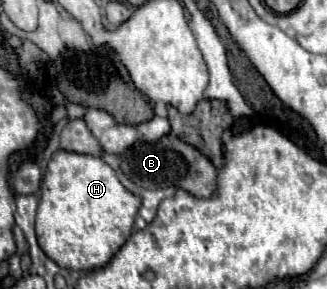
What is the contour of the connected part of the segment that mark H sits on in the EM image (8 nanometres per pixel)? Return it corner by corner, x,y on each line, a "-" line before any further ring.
59,149
57,153
53,153
41,183
41,201
37,209
39,247
45,251
47,257
51,257
57,265
65,269
71,269
71,271
101,269
129,239
139,207
141,207
141,199
121,185
115,171
101,157
69,153

